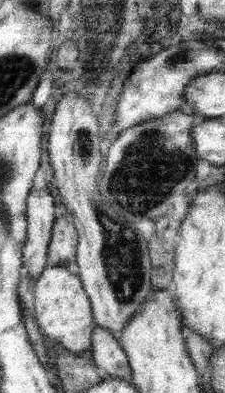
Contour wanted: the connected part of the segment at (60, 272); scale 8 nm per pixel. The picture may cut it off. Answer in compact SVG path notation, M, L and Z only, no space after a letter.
M47 267L35 281L33 294L34 317L44 337L56 341L72 354L88 355L95 327L91 303L79 275L72 274L69 268Z

